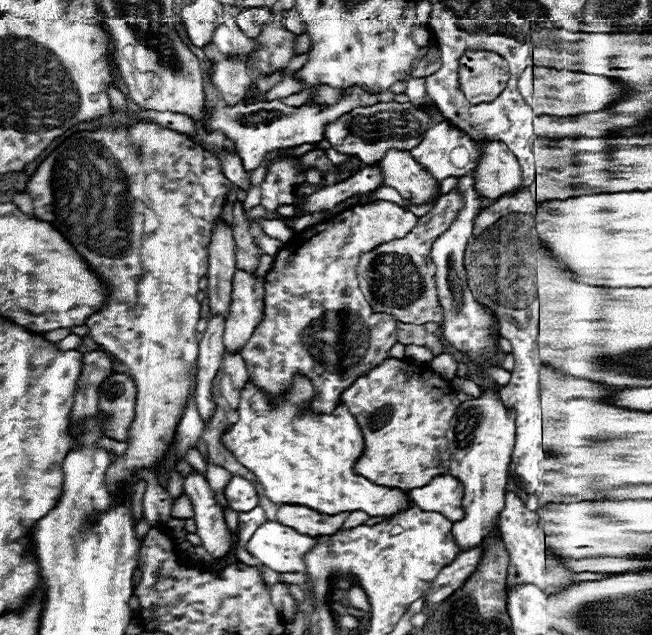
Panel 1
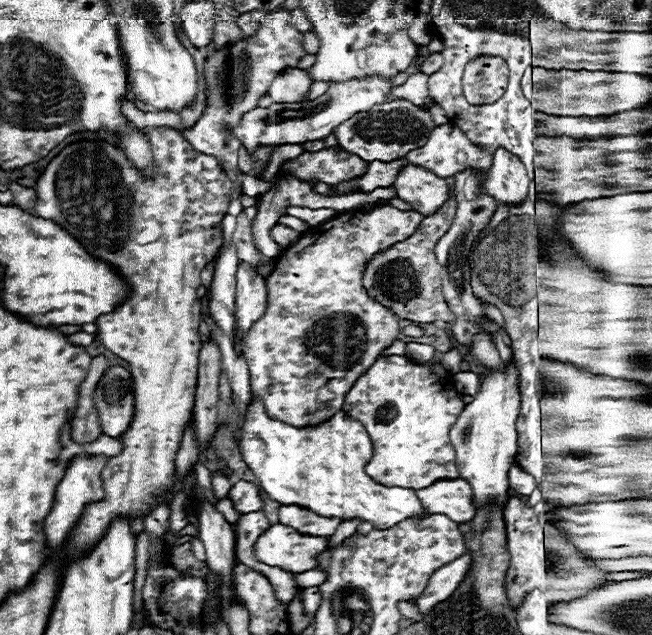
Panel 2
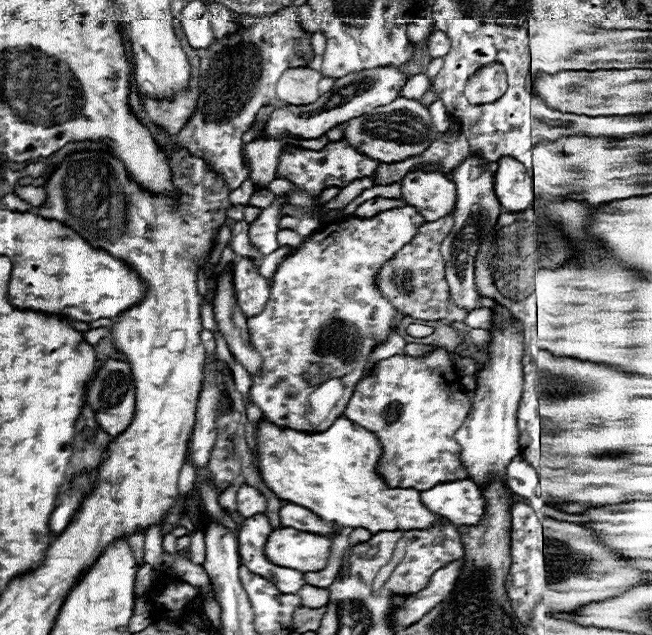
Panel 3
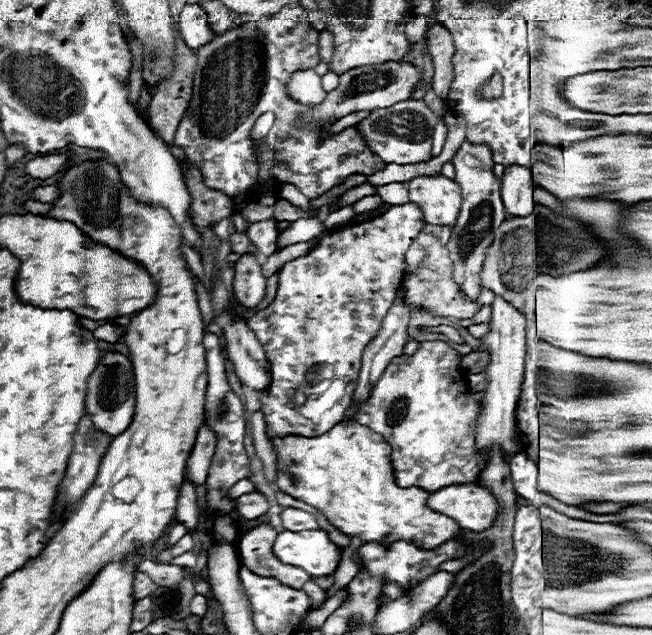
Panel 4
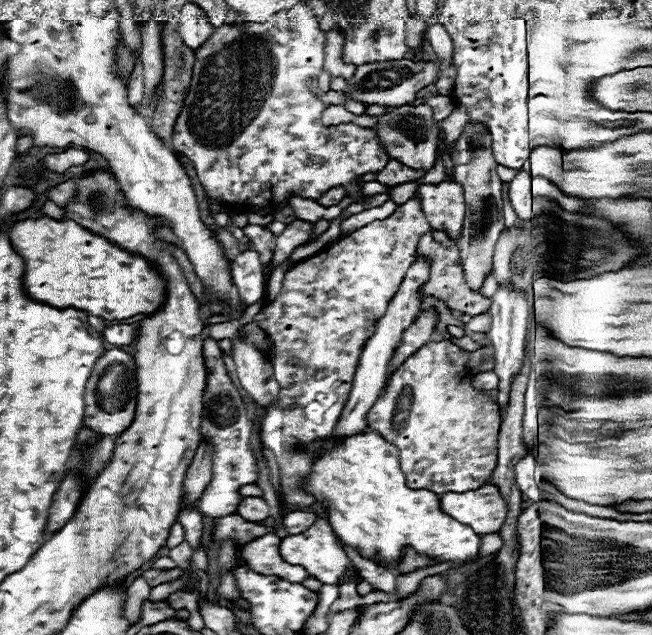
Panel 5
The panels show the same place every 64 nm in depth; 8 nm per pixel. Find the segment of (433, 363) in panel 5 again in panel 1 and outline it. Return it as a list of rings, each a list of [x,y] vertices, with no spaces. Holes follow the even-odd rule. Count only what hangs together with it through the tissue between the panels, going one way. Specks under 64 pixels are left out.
[[[386,358],[346,388],[340,400],[358,420],[366,440],[366,450],[356,462],[358,474],[374,484],[406,492],[426,486],[434,476],[450,474],[446,430],[460,400],[452,382],[432,372],[432,368],[416,366],[408,360]]]

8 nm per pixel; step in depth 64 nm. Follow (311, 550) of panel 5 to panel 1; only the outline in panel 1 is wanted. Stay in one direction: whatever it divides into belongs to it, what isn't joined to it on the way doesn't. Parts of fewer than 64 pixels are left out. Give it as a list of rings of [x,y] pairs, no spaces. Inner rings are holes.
[[[266,522],[254,532],[248,552],[276,572],[304,572],[304,554],[314,544],[316,538],[312,536],[304,536],[280,522]]]

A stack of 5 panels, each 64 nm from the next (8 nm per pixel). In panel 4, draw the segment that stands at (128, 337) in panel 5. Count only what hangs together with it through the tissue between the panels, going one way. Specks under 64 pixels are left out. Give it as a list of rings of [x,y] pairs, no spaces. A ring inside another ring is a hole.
[[[104,324],[100,328],[96,328],[94,332],[96,340],[104,340],[104,342],[118,342],[124,336],[124,328],[122,326],[114,326],[114,324]]]

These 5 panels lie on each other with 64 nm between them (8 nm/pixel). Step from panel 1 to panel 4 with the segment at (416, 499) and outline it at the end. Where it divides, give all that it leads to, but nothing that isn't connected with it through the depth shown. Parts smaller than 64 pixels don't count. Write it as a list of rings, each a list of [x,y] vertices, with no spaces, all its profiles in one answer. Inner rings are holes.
[[[466,484],[460,488],[442,488],[440,492],[432,492],[428,500],[430,508],[436,508],[436,512],[444,512],[446,516],[452,516],[462,528],[472,532],[482,532],[490,528],[498,518],[498,500],[496,496],[478,484]]]

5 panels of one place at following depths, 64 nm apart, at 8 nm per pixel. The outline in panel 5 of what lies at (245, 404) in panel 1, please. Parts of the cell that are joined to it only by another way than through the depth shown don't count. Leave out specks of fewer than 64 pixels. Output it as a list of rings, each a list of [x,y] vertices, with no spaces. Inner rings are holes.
[[[364,432],[342,440],[334,450],[330,450],[330,440],[324,446],[322,458],[314,464],[308,492],[316,496],[316,502],[330,510],[330,524],[342,542],[360,552],[360,556],[372,562],[392,562],[400,564],[404,558],[404,548],[414,548],[418,554],[436,558],[438,562],[474,562],[480,552],[480,534],[470,526],[464,526],[440,510],[438,494],[430,490],[412,490],[406,486],[406,476],[400,470],[400,452],[396,446],[388,444],[376,432]]]

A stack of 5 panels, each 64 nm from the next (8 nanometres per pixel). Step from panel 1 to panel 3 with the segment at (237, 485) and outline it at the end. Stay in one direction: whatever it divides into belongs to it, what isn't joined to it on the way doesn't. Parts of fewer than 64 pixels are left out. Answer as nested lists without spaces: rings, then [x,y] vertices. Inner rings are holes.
[[[242,486],[236,500],[238,500],[238,512],[244,518],[250,518],[254,514],[264,514],[266,510],[266,498],[252,486]]]

